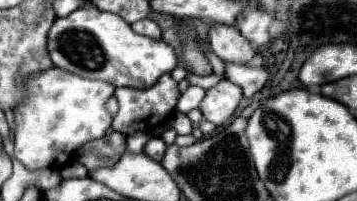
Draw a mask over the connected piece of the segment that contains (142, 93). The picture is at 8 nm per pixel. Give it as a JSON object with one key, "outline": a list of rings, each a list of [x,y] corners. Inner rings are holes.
{"outline":[[[163,74],[153,86],[149,88],[137,88],[131,90],[127,86],[115,88],[115,96],[119,100],[119,112],[113,118],[113,130],[127,136],[133,136],[135,132],[149,132],[155,126],[161,126],[175,114],[175,104],[179,100],[179,88],[177,82],[171,78],[171,74]]]}

